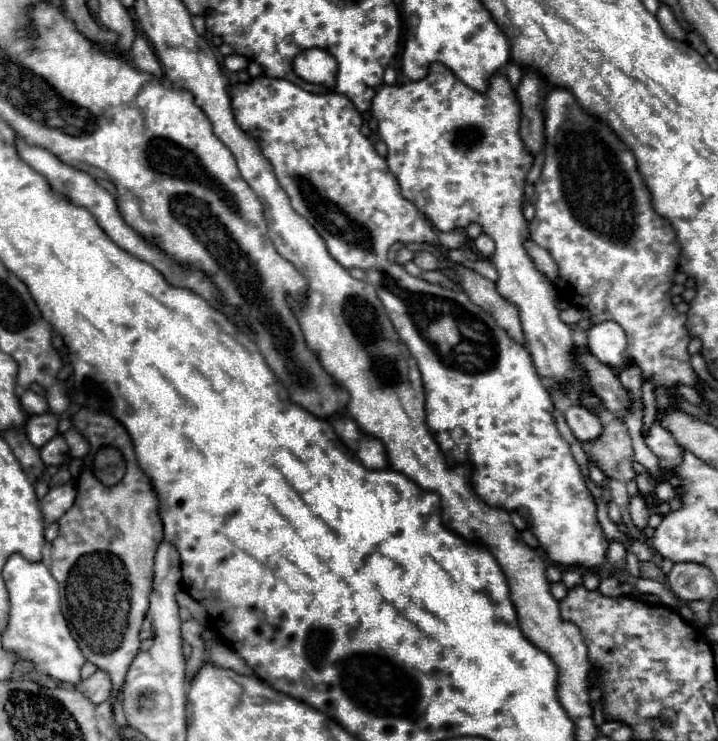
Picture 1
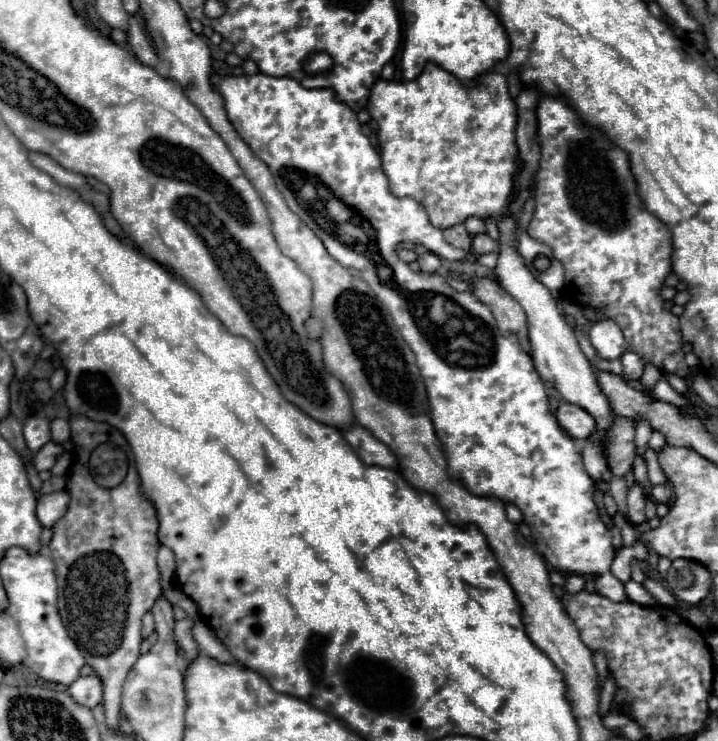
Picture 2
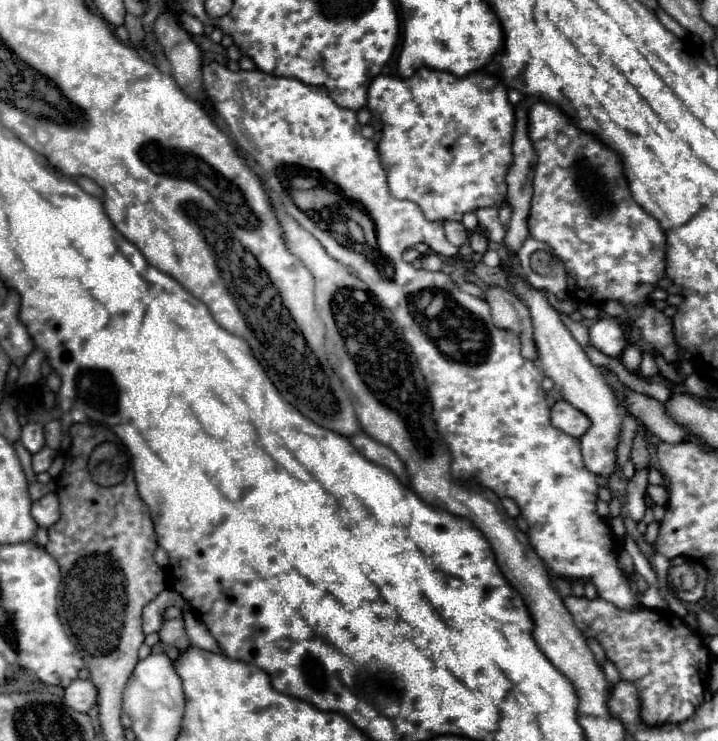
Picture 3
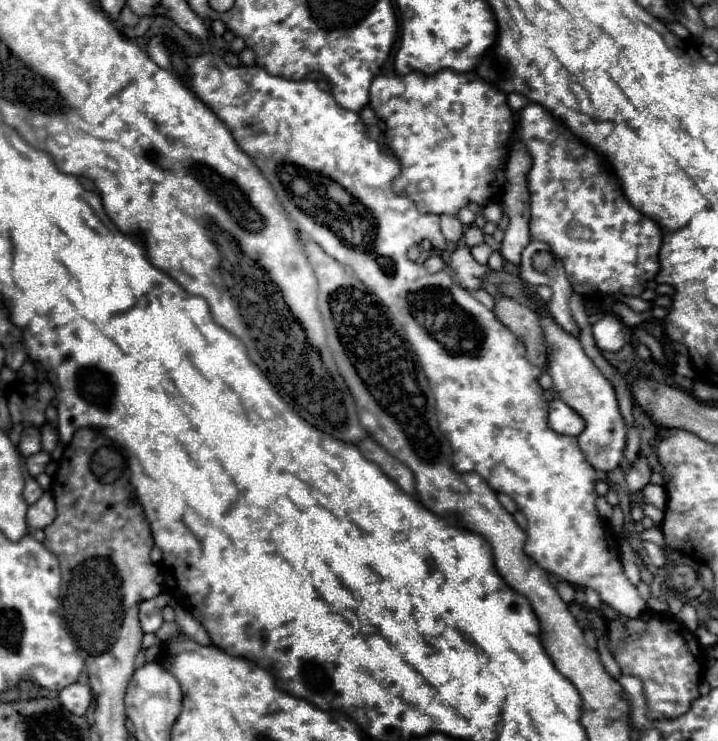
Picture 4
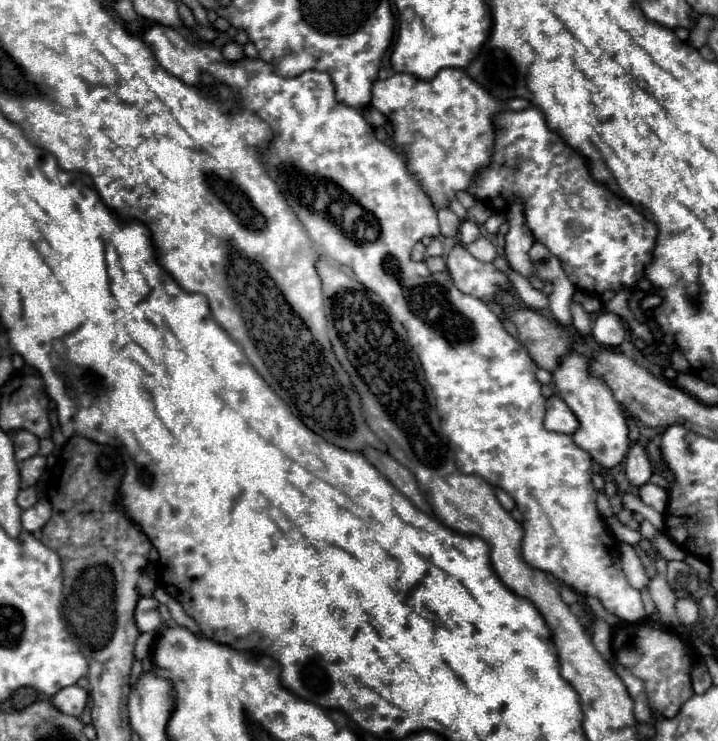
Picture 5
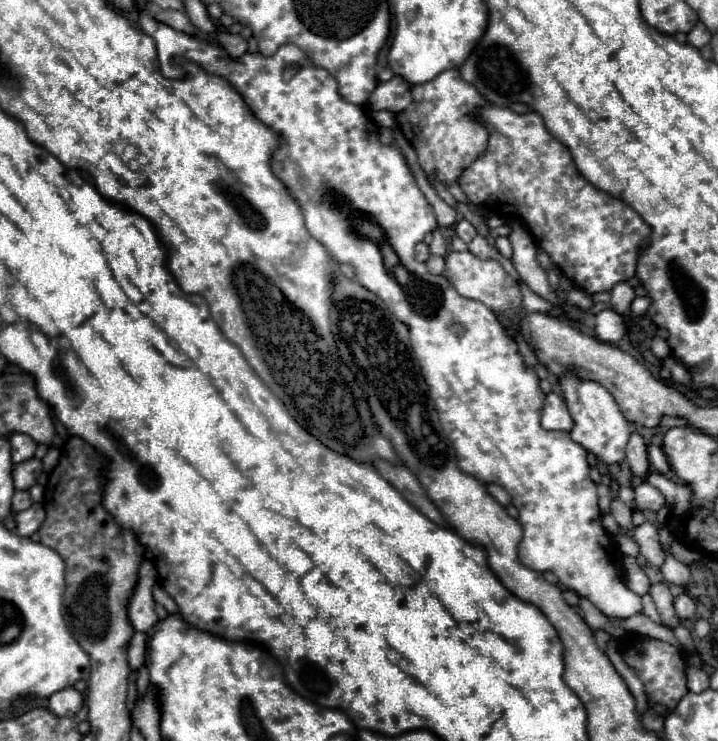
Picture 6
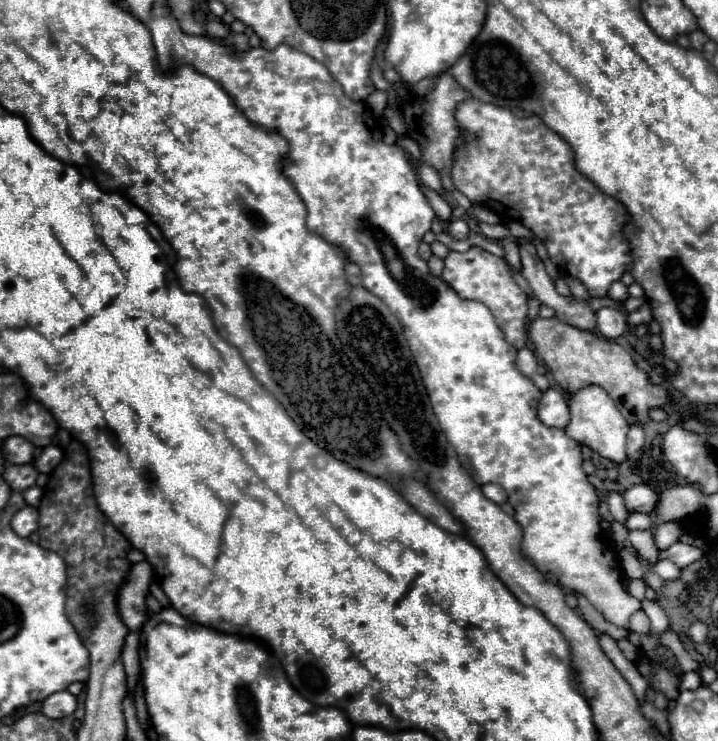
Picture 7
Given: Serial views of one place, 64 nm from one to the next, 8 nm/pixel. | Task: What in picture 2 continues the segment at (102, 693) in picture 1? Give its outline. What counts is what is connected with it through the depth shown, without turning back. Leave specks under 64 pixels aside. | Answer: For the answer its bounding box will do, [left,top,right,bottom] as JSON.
[68,676,102,708]

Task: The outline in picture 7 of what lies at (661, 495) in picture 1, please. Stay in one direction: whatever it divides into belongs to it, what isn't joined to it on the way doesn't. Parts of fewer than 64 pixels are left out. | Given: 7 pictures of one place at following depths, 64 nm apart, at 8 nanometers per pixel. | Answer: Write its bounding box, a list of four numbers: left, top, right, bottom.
[624,484,660,514]

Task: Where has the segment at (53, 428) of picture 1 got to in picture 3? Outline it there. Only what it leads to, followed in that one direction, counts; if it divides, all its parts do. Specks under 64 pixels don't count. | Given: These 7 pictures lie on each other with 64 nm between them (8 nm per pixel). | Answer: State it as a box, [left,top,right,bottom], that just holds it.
[22,422,44,454]

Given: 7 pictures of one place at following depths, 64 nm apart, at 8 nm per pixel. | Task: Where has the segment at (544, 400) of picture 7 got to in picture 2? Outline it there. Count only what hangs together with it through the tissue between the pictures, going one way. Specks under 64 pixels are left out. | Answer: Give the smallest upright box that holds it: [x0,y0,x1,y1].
[556,404,596,440]

